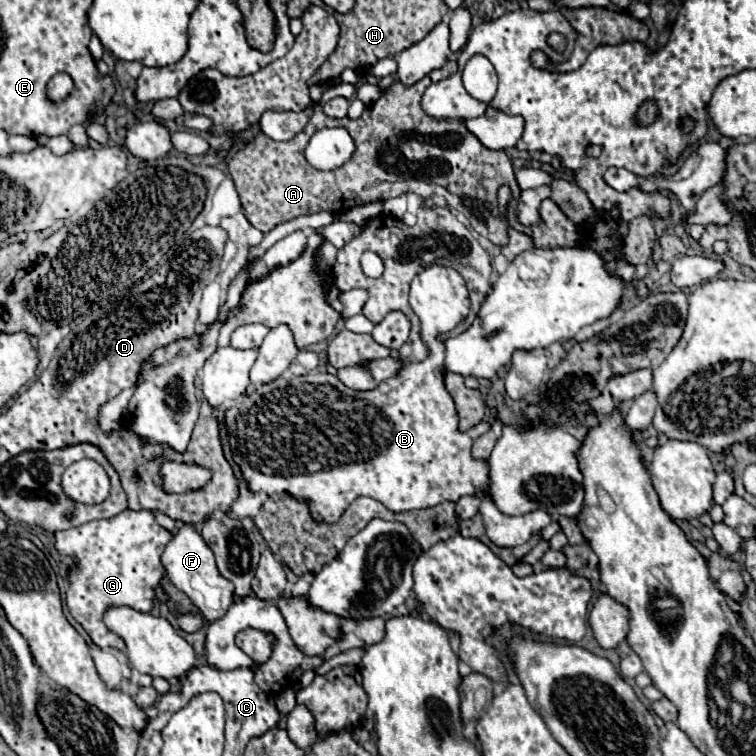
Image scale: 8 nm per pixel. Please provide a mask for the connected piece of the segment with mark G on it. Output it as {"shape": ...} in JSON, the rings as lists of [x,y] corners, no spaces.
{"shape":[[[126,510],[108,520],[92,520],[82,526],[76,526],[76,528],[56,532],[56,550],[60,554],[76,558],[76,566],[70,568],[70,586],[66,592],[66,606],[70,610],[72,618],[90,634],[94,644],[98,644],[100,648],[112,646],[112,648],[124,650],[124,642],[104,626],[102,614],[106,608],[112,608],[112,606],[130,606],[140,612],[152,610],[154,586],[160,584],[162,576],[166,574],[164,566],[160,564],[160,556],[162,556],[166,544],[170,542],[170,538],[172,538],[172,534],[166,528],[156,524],[152,510],[138,510],[138,512]]]}

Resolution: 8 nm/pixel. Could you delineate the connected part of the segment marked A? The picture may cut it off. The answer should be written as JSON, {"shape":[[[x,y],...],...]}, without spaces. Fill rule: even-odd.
{"shape":[[[450,60],[446,66],[432,70],[410,88],[402,86],[400,80],[394,80],[384,96],[370,104],[356,120],[350,120],[348,116],[332,120],[321,106],[316,106],[302,134],[290,142],[274,142],[266,134],[258,134],[228,162],[228,170],[236,184],[248,222],[262,232],[270,232],[276,224],[304,214],[316,214],[322,210],[342,214],[358,204],[388,200],[400,196],[402,192],[416,192],[424,200],[432,194],[444,196],[448,206],[464,214],[480,236],[486,236],[496,246],[508,244],[508,226],[498,220],[496,192],[502,184],[508,184],[514,190],[514,198],[520,196],[522,190],[516,184],[512,160],[504,150],[484,148],[480,140],[468,132],[464,122],[430,118],[420,106],[424,90],[432,82],[452,76],[456,68],[456,62]],[[325,127],[346,128],[356,142],[354,156],[340,170],[316,170],[304,156],[311,136]],[[486,166],[494,166],[496,180],[486,178]]]}

